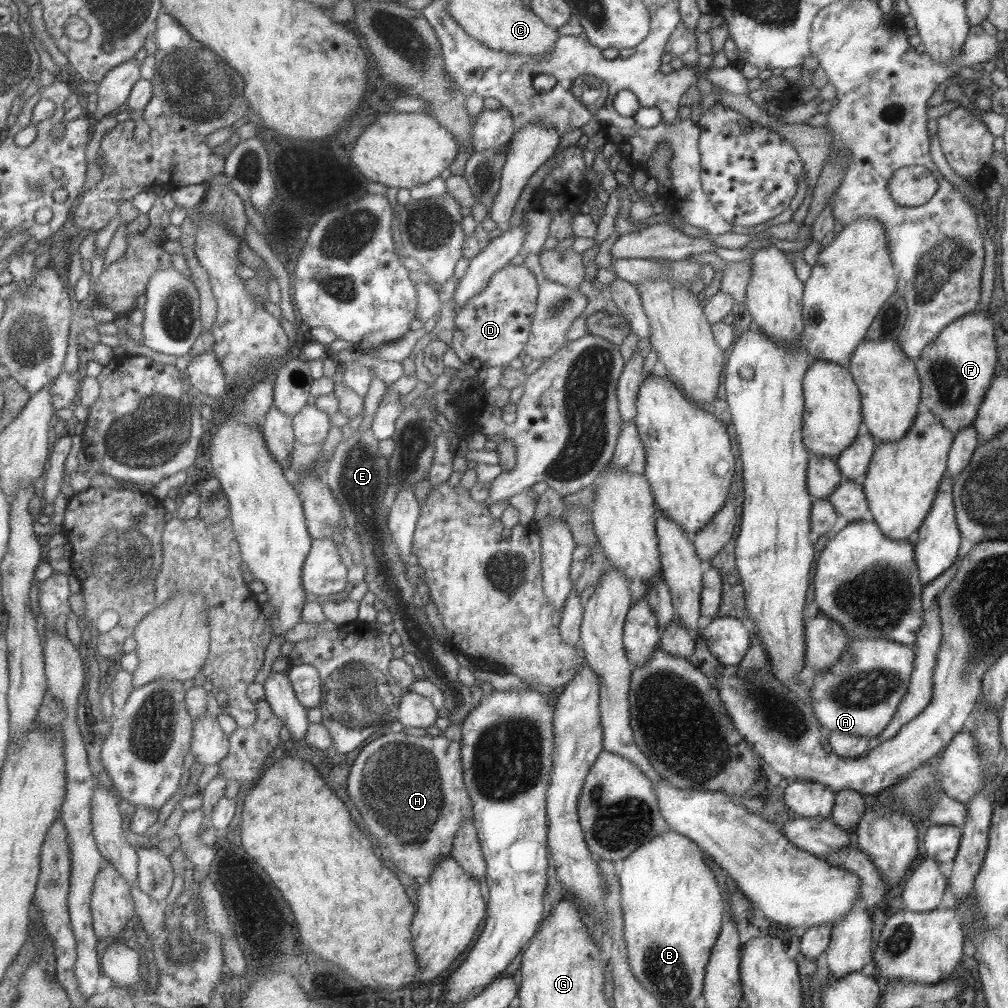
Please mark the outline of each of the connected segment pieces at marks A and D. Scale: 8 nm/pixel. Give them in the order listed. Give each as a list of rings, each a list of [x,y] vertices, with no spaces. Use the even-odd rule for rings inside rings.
[[[861,637],[848,642],[839,662],[828,666],[821,674],[815,674],[808,702],[820,728],[828,735],[829,746],[835,754],[840,757],[860,757],[869,750],[868,738],[879,734],[889,724],[907,690],[914,658],[912,645]]]
[[[525,265],[505,266],[496,270],[485,288],[467,300],[453,315],[453,340],[448,344],[462,364],[474,369],[506,367],[523,350],[531,332],[538,286],[534,274]]]

